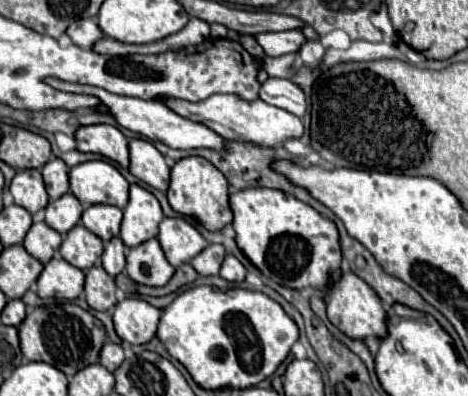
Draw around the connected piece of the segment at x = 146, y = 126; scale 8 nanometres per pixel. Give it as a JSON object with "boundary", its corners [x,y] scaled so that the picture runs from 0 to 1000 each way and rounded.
{"boundary":[[[98,197],[98,207],[111,212],[124,227],[137,227],[137,232],[209,242],[235,273],[235,288],[252,303],[256,318],[265,318],[265,323],[274,323],[282,333],[295,333],[295,338],[303,338],[308,348],[316,348],[325,359],[346,359],[346,364],[355,364],[363,374],[385,374],[385,379],[406,379],[406,374],[449,374],[449,379],[466,379],[466,384],[483,379],[483,354],[470,338],[462,338],[457,328],[449,328],[444,318],[436,318],[427,308],[415,308],[415,303],[402,303],[402,298],[376,288],[372,278],[363,278],[346,258],[303,253],[303,247],[282,247],[282,242],[256,242],[256,237],[226,232],[218,222],[205,222],[205,217],[175,217],[175,212],[154,212],[154,207],[128,207],[120,197]]]}

